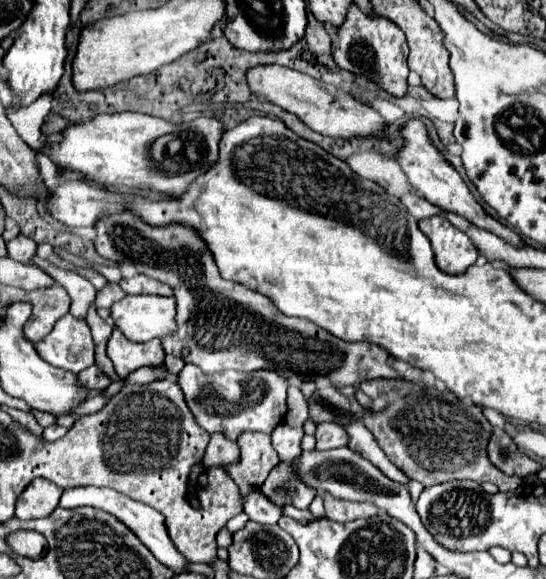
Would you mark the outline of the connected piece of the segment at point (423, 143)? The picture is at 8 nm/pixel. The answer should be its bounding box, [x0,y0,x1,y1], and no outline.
[397,120,519,240]

